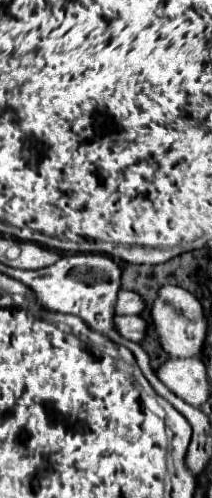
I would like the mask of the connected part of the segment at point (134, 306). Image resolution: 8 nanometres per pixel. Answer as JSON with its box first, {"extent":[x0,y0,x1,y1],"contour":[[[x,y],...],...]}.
{"extent":[115,289,145,315],"contour":[[[127,289],[119,291],[117,305],[115,305],[117,315],[139,315],[143,309],[145,309],[145,301],[139,293],[127,291]]]}

